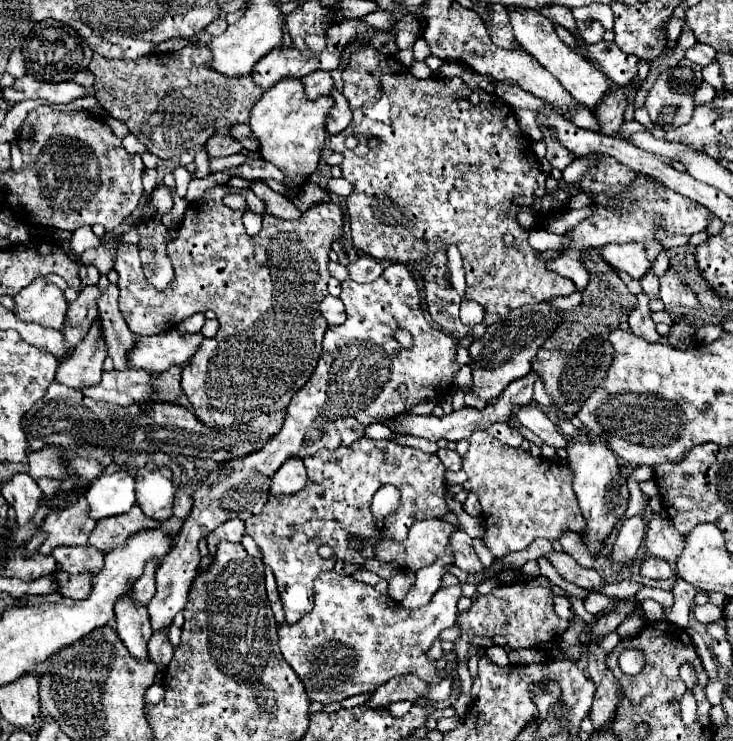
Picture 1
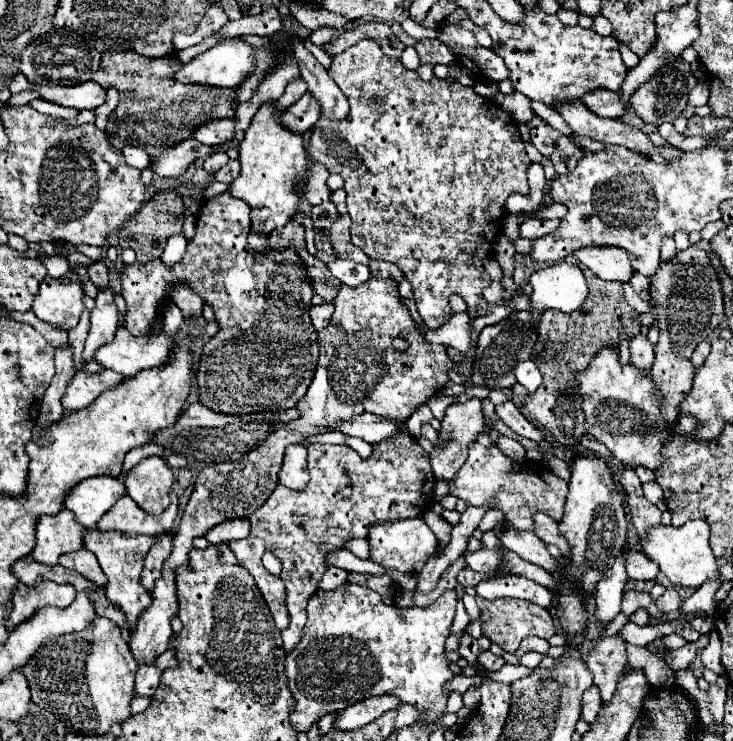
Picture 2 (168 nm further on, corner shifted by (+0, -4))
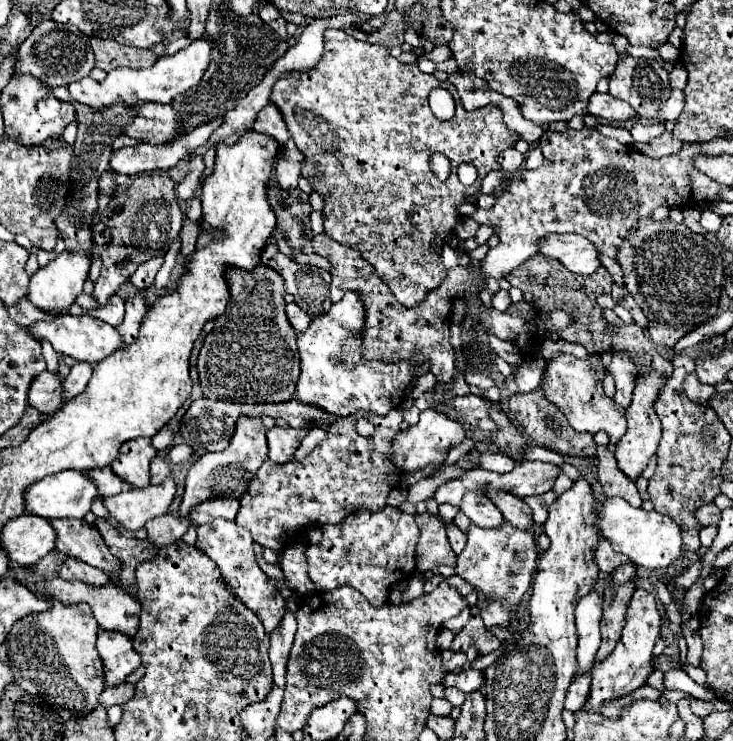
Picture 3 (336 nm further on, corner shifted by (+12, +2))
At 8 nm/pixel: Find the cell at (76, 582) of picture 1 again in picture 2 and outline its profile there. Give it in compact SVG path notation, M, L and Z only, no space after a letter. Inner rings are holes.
M40 581L34 587L28 587L24 583L18 583L14 597L12 597L12 615L8 617L8 629L16 627L16 623L20 623L20 619L26 619L28 615L32 615L32 611L36 611L36 607L58 607L64 609L72 603L72 599L76 597L76 589L70 583L54 583L54 581Z

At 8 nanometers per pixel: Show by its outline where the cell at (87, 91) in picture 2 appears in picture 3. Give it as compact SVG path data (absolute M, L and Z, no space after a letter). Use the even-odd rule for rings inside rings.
M200 39L200 41L194 41L188 47L180 49L172 57L160 57L148 69L118 67L118 69L108 71L108 75L102 83L94 81L92 77L84 77L84 79L68 85L68 91L76 101L80 101L84 105L90 105L94 109L108 107L108 105L114 105L114 103L126 103L126 105L134 105L134 103L140 103L140 101L172 103L172 99L176 95L182 95L182 93L186 93L188 89L196 87L200 83L200 77L202 77L204 69L208 67L210 57L212 57L212 45L204 39Z

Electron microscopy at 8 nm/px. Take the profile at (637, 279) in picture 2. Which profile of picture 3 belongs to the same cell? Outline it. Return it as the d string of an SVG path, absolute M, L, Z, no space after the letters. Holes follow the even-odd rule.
M600 255L600 263L606 267L606 271L614 277L614 283L616 285L622 285L622 271L620 271L620 265L616 263L616 259L610 259L608 255Z

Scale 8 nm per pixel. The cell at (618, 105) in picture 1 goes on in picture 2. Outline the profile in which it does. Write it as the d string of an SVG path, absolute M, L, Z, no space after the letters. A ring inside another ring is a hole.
M686 3L684 7L676 7L676 9L668 11L668 13L656 13L656 41L654 41L652 49L640 59L640 63L634 69L628 71L628 77L626 77L626 81L624 81L622 89L620 89L620 101L624 105L628 105L630 99L632 99L632 95L634 95L634 91L638 87L642 87L644 83L648 83L654 77L656 69L660 69L662 65L666 65L668 59L680 57L680 53L686 47L692 45L692 41L698 37L698 33L700 31L696 27L696 5L694 3Z

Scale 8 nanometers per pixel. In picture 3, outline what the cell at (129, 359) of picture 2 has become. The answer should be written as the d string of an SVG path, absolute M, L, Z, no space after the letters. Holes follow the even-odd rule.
M62 313L62 315L56 315L52 321L38 321L38 323L30 325L28 331L38 341L50 341L50 345L54 347L54 351L58 355L70 355L76 361L88 361L90 365L96 365L102 359L106 359L108 355L112 355L116 349L126 347L122 343L122 337L118 335L118 331L112 325L108 325L100 319L94 319L90 315L74 317L70 313Z

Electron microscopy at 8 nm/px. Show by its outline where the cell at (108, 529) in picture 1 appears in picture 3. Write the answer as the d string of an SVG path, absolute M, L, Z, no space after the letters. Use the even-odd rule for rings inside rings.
M166 477L156 487L130 489L120 495L104 499L106 509L114 519L118 519L126 529L140 529L146 521L168 513L168 507L176 495L176 483L172 477Z

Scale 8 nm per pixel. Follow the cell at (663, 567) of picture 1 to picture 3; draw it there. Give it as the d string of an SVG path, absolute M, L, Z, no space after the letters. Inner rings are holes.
M600 539L600 541L598 541L598 547L594 549L594 563L598 565L598 569L600 569L602 573L612 573L618 565L628 563L628 559L626 559L624 555L616 553L616 551L608 545L608 541Z

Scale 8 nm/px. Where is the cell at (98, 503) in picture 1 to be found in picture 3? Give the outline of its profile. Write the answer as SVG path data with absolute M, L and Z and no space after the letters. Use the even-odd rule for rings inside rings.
M62 471L56 475L48 475L36 483L32 483L24 491L24 509L28 515L38 515L44 519L58 519L58 517L76 517L82 519L92 505L92 499L98 495L96 485L80 471Z

